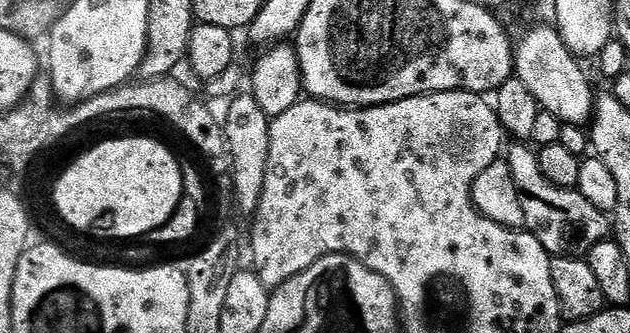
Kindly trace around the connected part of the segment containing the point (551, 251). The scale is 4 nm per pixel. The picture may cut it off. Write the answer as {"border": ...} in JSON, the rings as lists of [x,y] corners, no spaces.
{"border":[[[515,145],[509,151],[506,152],[505,161],[513,173],[513,185],[517,185],[517,193],[521,197],[526,230],[535,236],[535,242],[540,243],[548,255],[557,259],[578,259],[612,234],[613,223],[608,212],[597,209],[597,205],[589,205],[577,189],[557,187],[548,181],[539,172],[539,158],[530,146]]]}

